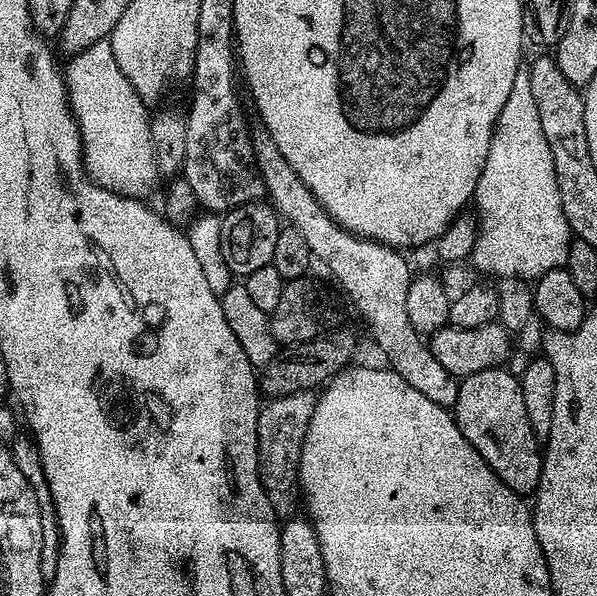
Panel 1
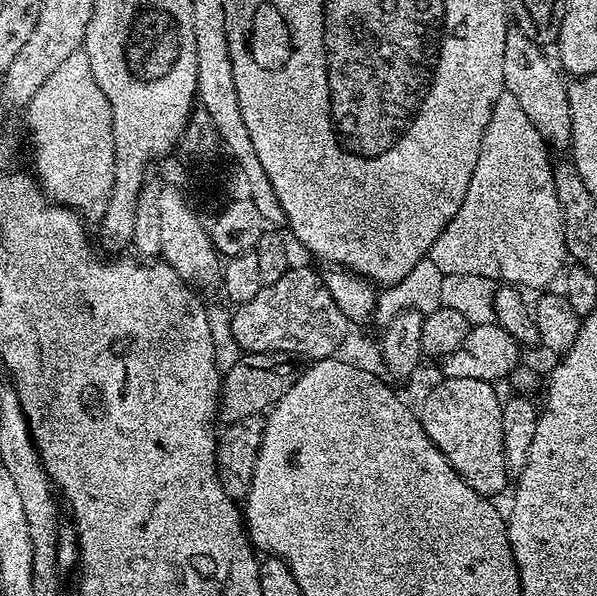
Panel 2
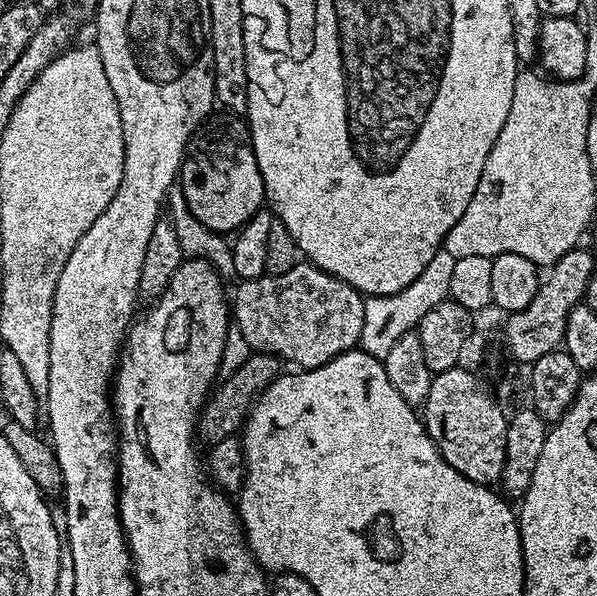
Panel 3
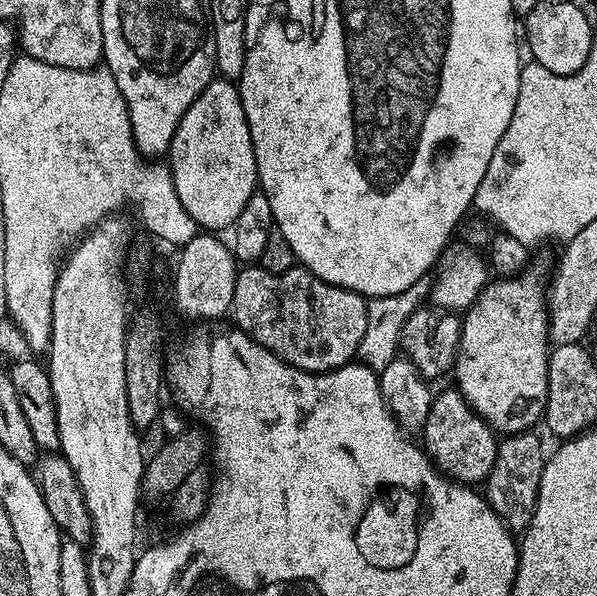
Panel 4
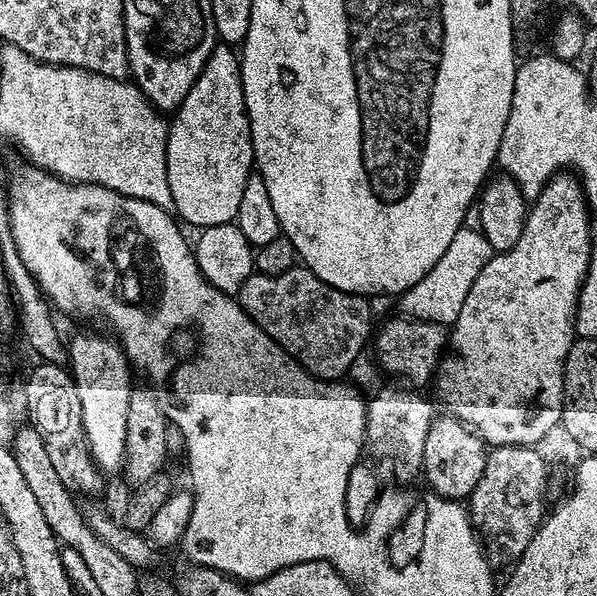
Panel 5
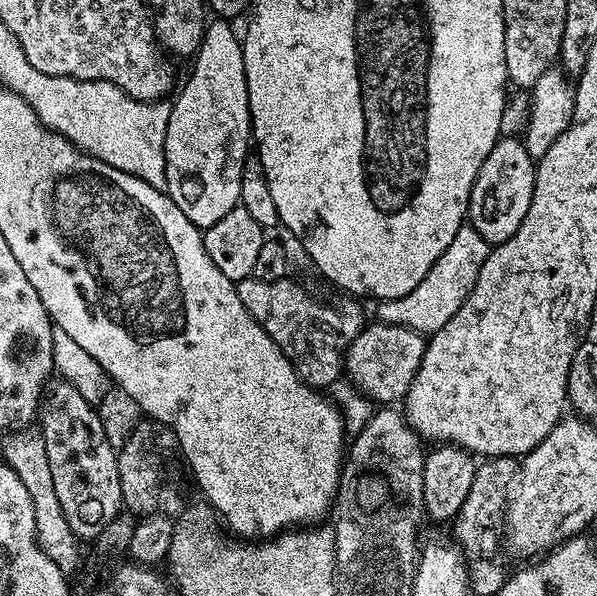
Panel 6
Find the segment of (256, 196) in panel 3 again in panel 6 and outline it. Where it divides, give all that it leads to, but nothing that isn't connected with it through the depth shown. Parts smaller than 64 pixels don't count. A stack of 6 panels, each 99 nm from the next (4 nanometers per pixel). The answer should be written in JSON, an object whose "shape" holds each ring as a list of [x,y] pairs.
{"shape":[[[214,18],[205,25],[203,40],[192,60],[194,70],[182,92],[176,100],[173,99],[166,130],[167,194],[182,210],[182,214],[201,230],[221,221],[232,208],[239,205],[241,174],[252,140],[243,41],[229,24],[227,19]]]}

